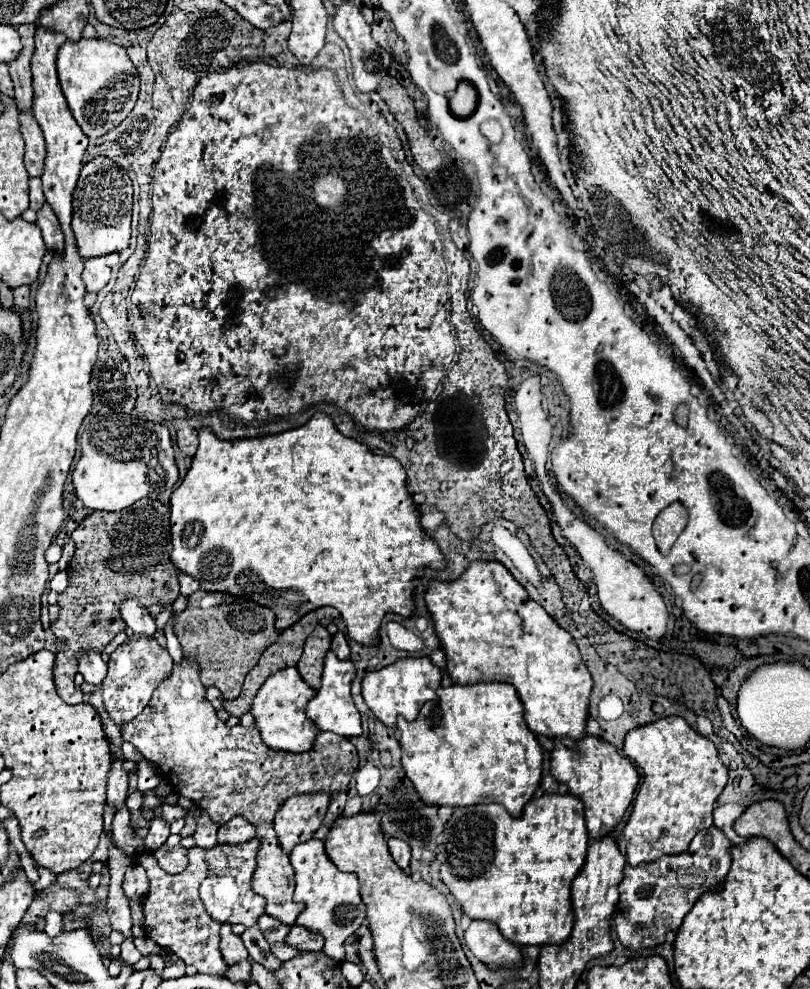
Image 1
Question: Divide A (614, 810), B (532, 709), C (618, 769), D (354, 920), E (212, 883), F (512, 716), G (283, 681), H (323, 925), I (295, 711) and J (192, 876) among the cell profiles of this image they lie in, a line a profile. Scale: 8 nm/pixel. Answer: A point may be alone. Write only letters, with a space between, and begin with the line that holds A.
A C
B
D H
E
F
G I
J

